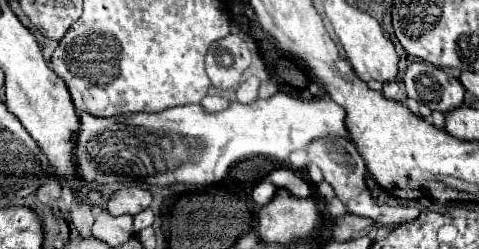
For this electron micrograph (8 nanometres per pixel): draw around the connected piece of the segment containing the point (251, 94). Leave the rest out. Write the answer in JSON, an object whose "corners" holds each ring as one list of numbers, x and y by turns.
{"corners":[[249,76,247,80,243,80,241,86,237,88,237,100,239,100,241,104,249,104,249,102,253,102,253,100,257,98,259,84,261,84,261,80,259,80,257,76]]}

